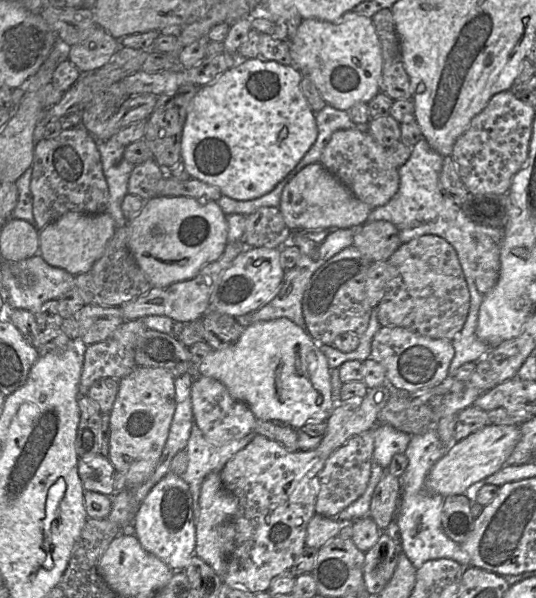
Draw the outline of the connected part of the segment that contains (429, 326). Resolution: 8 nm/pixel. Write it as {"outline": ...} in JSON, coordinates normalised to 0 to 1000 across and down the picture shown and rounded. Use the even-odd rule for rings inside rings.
{"outline":[[[787,393],[750,406],[722,435],[722,473],[715,497],[701,512],[703,533],[711,545],[756,548],[802,565],[843,570],[871,532],[877,490],[847,413],[815,393]]]}

